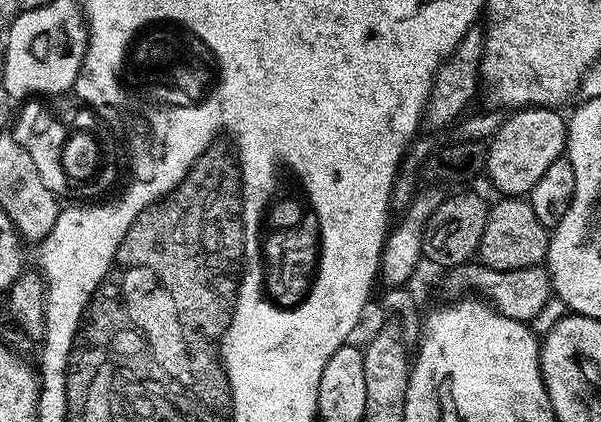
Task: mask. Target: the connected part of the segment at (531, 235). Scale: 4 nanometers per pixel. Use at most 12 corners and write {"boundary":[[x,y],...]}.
{"boundary":[[498,198],[477,251],[498,271],[545,261],[550,232],[529,199]]}

